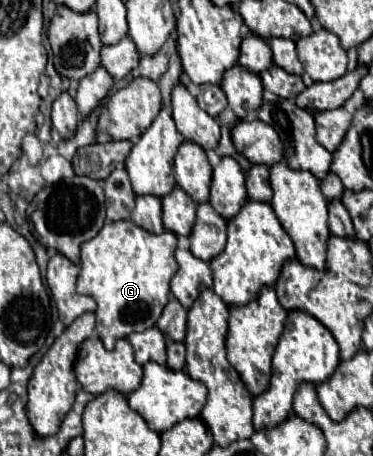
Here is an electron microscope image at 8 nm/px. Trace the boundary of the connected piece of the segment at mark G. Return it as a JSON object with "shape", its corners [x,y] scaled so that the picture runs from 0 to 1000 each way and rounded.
{"shape":[[[354,485],[284,489],[247,529],[220,537],[220,590],[204,638],[252,651],[263,669],[257,721],[284,765],[306,765],[316,743],[332,743],[359,726],[418,717],[434,678],[456,656],[456,612],[477,594],[466,550],[466,511],[445,507],[434,515],[408,515],[354,493]]]}

